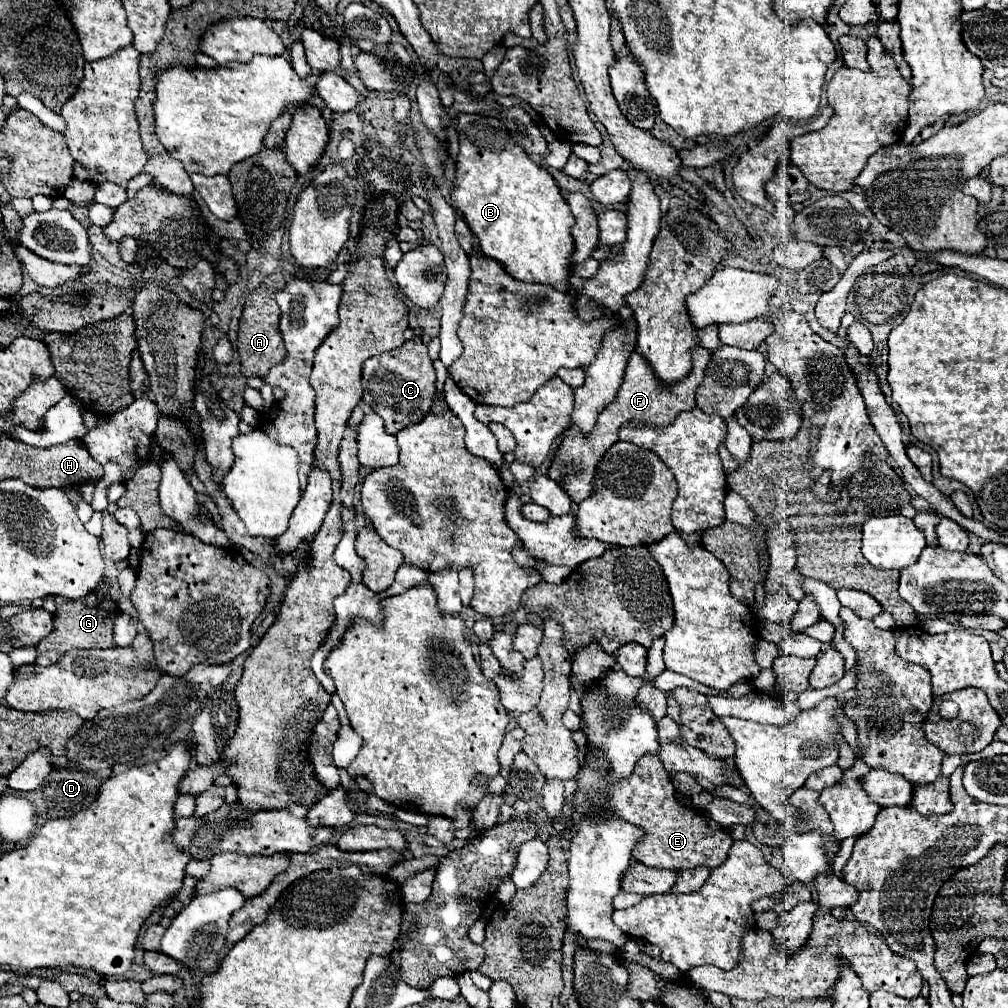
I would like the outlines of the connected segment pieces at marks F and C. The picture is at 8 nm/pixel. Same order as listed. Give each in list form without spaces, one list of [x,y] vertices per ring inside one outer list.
[[[696,346],[692,350],[692,362],[694,368],[690,372],[688,378],[672,384],[672,386],[662,386],[660,380],[656,380],[652,368],[646,364],[646,360],[634,352],[628,368],[626,368],[626,376],[624,382],[616,394],[614,404],[610,404],[608,408],[602,410],[602,414],[598,416],[598,422],[590,434],[590,438],[584,438],[584,434],[580,434],[576,430],[576,426],[568,426],[562,434],[562,444],[548,468],[548,478],[552,478],[554,482],[558,482],[564,492],[572,498],[572,502],[580,504],[584,498],[588,498],[592,494],[594,488],[594,476],[596,476],[596,466],[600,462],[600,458],[606,454],[606,450],[618,442],[618,430],[620,426],[626,424],[648,424],[648,426],[670,426],[670,422],[674,422],[674,418],[684,412],[684,410],[692,410],[696,406],[694,402],[694,390],[700,386],[704,370],[710,362],[710,354],[708,350],[704,350],[702,346]]]
[[[414,336],[400,348],[372,356],[362,366],[362,400],[386,422],[390,434],[398,434],[402,428],[420,422],[428,412],[436,392],[436,372],[428,356],[426,344]]]

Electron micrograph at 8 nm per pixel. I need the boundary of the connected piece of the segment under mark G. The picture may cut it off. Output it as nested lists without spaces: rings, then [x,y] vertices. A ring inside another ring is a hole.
[[[100,584],[92,594],[88,594],[82,600],[66,600],[62,596],[56,596],[54,602],[58,606],[58,612],[54,614],[54,632],[36,646],[38,666],[50,666],[58,662],[72,648],[114,648],[116,646],[112,638],[112,626],[120,608],[110,598],[106,584]]]

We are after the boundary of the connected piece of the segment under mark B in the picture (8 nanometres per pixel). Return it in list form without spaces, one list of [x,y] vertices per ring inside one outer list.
[[[458,114],[456,128],[460,152],[456,158],[452,200],[454,208],[462,212],[466,224],[476,232],[484,256],[500,262],[516,280],[548,284],[560,292],[568,292],[570,256],[574,252],[570,228],[574,216],[556,180],[514,144],[498,118]]]

